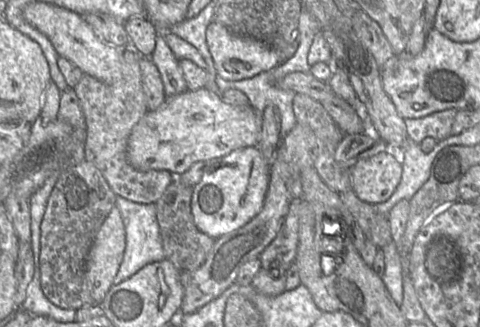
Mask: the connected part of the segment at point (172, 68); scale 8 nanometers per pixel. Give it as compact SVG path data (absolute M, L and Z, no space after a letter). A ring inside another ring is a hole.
M157 35L155 49L149 58L160 73L166 97L188 90L179 59L168 46L164 35Z

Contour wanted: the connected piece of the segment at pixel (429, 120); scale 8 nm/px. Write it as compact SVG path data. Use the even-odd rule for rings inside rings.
M447 109L422 118L405 119L408 137L420 143L426 137L439 141L451 136L451 129L457 115L457 109Z

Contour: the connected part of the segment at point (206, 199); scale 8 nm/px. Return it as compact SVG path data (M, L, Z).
M249 146L232 151L213 168L206 171L198 184L193 187L191 211L197 228L217 239L239 229L262 210L268 193L270 165L258 146Z

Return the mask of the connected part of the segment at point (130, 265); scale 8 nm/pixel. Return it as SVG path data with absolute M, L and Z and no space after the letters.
M116 196L115 206L117 206L121 212L126 231L126 248L124 258L117 275L113 280L113 284L118 285L136 274L147 264L164 260L166 255L157 220L156 203L136 203L121 196Z

